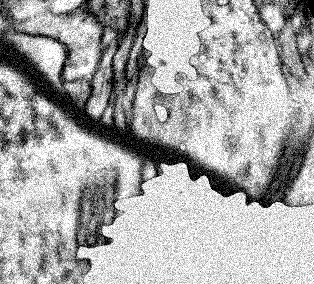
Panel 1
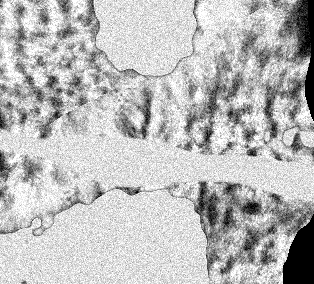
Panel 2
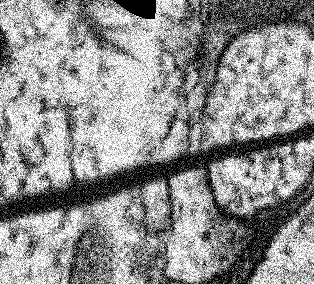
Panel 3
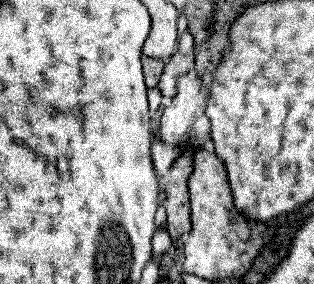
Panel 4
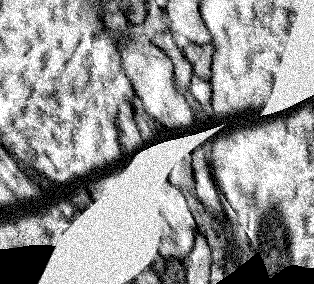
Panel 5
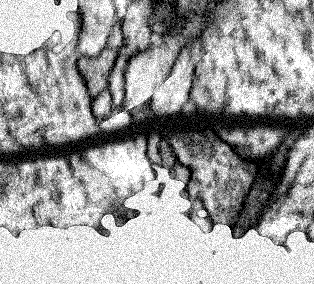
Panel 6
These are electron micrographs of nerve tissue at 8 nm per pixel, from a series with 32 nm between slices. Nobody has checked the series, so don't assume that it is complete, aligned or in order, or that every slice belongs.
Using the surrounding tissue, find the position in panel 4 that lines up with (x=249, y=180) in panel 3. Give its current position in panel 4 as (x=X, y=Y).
(x=266, y=182)

